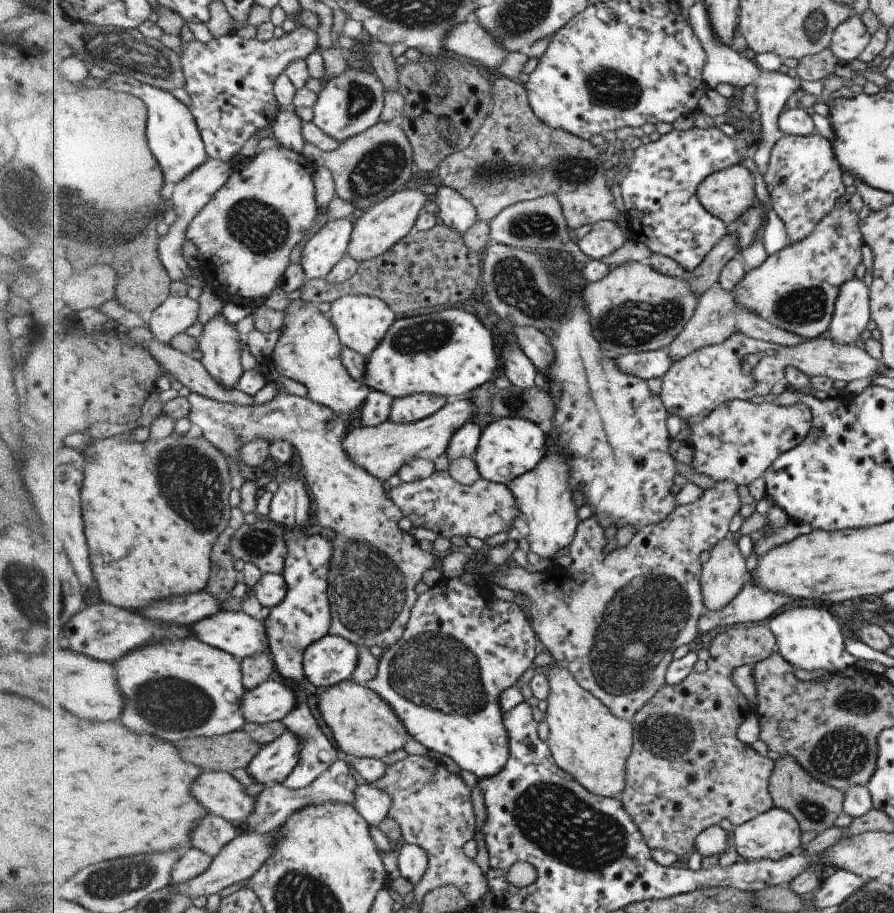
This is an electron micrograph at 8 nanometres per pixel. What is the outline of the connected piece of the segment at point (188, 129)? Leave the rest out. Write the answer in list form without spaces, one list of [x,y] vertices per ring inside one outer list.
[[[110,73],[103,84],[116,91],[135,94],[147,104],[147,138],[149,138],[149,146],[151,146],[151,152],[155,154],[156,162],[159,162],[163,168],[165,183],[176,186],[187,177],[187,174],[203,166],[210,158],[192,110],[189,110],[171,92],[138,81],[132,74],[127,73]]]

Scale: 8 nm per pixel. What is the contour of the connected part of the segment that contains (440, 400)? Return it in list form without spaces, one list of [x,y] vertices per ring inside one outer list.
[[[415,393],[394,399],[389,421],[397,424],[419,422],[433,416],[447,406],[446,396],[429,393]]]

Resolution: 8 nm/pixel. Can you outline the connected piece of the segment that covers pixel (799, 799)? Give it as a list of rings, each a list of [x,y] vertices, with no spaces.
[[[793,756],[775,760],[775,768],[769,780],[769,792],[776,806],[794,814],[805,832],[815,832],[818,835],[825,828],[833,826],[835,818],[842,811],[843,791],[811,778],[811,774]]]

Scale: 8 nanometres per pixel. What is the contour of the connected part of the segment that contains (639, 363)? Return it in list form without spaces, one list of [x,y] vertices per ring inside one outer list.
[[[651,351],[637,354],[630,354],[625,356],[615,356],[619,358],[617,364],[623,372],[633,374],[649,380],[649,378],[664,377],[669,369],[672,367],[673,358],[669,352]]]

